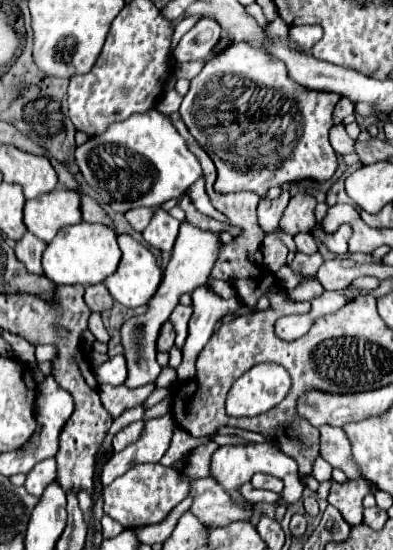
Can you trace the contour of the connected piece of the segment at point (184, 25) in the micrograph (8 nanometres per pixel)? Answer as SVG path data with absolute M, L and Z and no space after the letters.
M185 17L185 19L179 19L179 25L177 25L177 27L175 27L175 31L173 31L171 51L177 47L177 43L179 43L179 39L183 37L183 33L187 33L187 31L197 23L197 19L199 19L199 17Z

